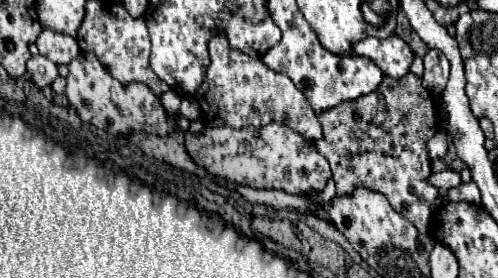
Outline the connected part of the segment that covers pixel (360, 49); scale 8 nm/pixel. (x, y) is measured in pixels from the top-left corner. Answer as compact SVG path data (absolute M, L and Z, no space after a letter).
M392 35L388 39L366 37L354 45L356 55L364 55L372 59L388 77L400 79L410 73L410 65L414 61L414 51L406 41Z

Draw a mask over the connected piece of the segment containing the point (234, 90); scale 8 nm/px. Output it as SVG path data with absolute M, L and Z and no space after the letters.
M218 33L208 44L210 64L204 75L204 83L196 91L194 99L200 105L204 123L208 127L262 127L272 121L288 125L292 131L300 133L308 141L316 141L322 137L322 129L318 123L316 113L312 111L308 99L288 75L276 73L268 69L260 59L254 59L250 55L244 55L240 51L230 49L230 45L224 34Z

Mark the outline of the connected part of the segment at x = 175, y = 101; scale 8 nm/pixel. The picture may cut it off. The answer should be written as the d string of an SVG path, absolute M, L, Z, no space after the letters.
M166 91L162 97L160 97L160 103L164 105L164 109L168 109L168 115L170 117L176 117L178 115L178 109L180 109L180 95L176 91Z

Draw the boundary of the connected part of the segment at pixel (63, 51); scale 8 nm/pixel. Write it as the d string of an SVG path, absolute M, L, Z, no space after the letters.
M44 29L36 41L40 53L44 57L48 57L50 61L54 61L56 65L60 63L70 63L72 59L76 59L80 55L80 49L78 49L78 43L74 37L68 37L68 35L60 35L60 33L54 33L50 29Z

